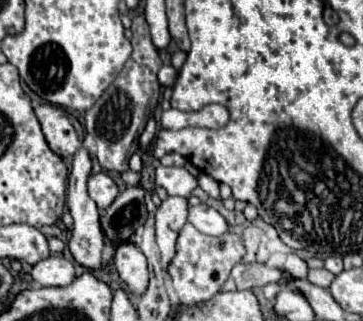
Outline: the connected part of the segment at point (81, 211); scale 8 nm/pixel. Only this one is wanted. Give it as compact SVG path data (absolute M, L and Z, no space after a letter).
M79 148L79 152L75 152L73 156L73 162L71 162L71 172L69 172L69 184L67 184L67 206L69 206L69 212L75 220L73 224L73 236L69 240L69 250L73 254L73 258L85 266L87 270L97 270L101 268L105 262L101 258L101 252L105 248L105 242L103 242L103 232L101 232L101 224L99 224L99 210L97 210L97 204L89 198L87 194L87 178L91 176L91 154L87 148Z

